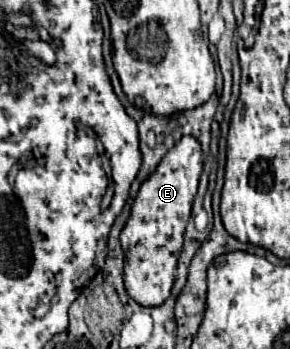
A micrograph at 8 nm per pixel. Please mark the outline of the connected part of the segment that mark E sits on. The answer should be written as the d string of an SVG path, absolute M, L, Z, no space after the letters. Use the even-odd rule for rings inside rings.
M182 137L160 161L156 171L142 183L132 215L120 233L120 243L126 255L124 285L128 295L144 305L162 305L176 279L176 265L184 243L184 229L190 219L192 201L198 191L198 181L204 169L204 155L196 137Z

